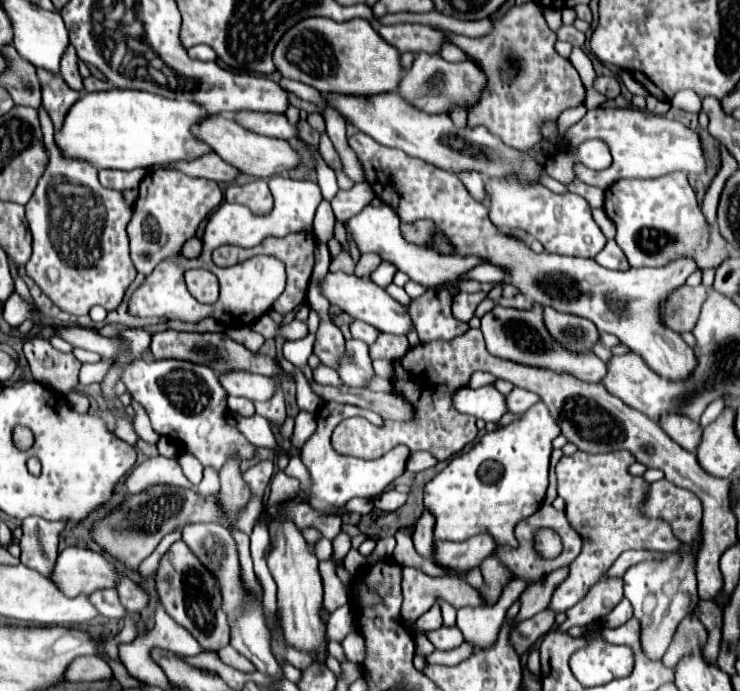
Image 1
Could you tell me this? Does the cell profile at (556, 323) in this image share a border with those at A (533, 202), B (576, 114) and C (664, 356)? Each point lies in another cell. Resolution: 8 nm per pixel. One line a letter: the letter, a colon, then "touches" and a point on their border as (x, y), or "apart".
A: apart
B: apart
C: touches (574, 314)

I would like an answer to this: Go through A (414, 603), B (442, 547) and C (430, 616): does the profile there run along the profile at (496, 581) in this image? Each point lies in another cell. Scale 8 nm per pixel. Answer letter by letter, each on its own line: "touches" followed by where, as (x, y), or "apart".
A: touches (482, 597)
B: touches (485, 558)
C: apart

